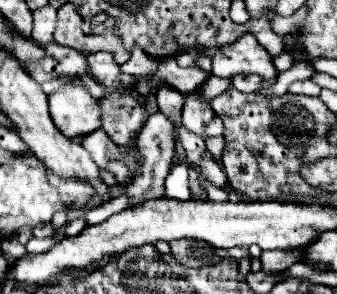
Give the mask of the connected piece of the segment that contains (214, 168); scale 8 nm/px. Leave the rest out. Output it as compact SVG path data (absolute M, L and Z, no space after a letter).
M203 159L200 163L201 172L216 187L223 188L227 184L227 176L213 159Z

